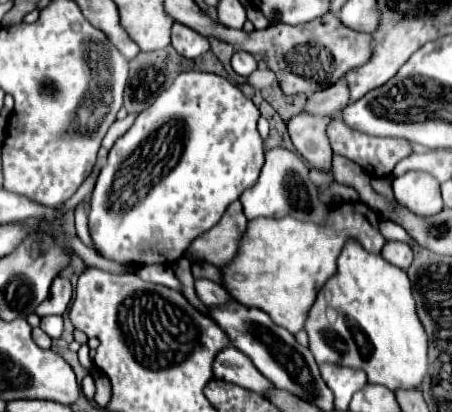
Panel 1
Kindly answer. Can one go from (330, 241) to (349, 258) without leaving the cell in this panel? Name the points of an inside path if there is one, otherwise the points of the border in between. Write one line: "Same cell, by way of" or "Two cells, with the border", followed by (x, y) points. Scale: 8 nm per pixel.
Two cells, with the border (304, 324), (318, 291), (336, 273), (338, 257), (348, 239), (354, 238), (358, 240), (364, 246), (364, 249), (370, 253), (381, 254)

